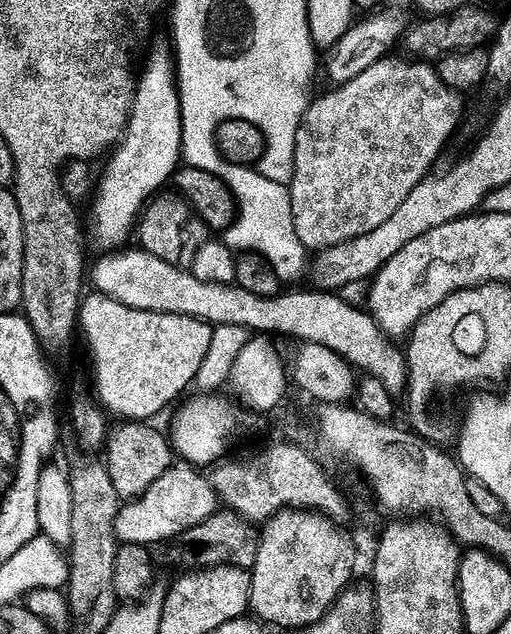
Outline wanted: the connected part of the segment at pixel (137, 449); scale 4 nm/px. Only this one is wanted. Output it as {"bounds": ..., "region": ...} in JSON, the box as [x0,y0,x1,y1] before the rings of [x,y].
{"bounds":[103,419,173,500],"region":[[[128,419],[123,426],[108,431],[103,448],[103,463],[107,467],[113,488],[120,499],[132,500],[144,493],[173,463],[173,448],[168,437],[142,419]]]}

